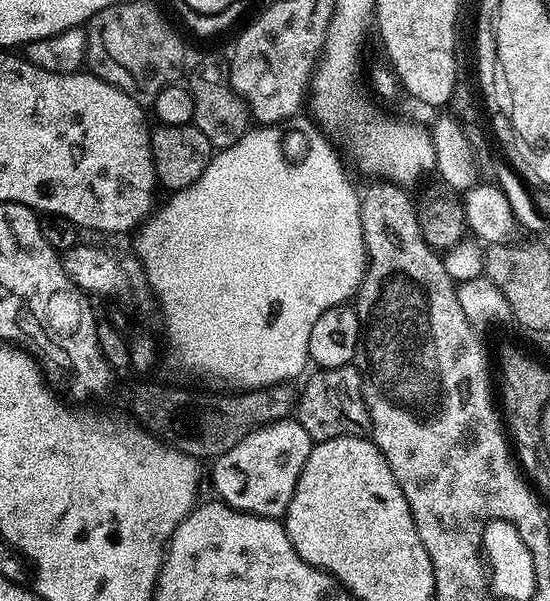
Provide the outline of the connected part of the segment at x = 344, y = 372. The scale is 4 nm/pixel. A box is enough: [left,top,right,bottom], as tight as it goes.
[295,367,371,442]

